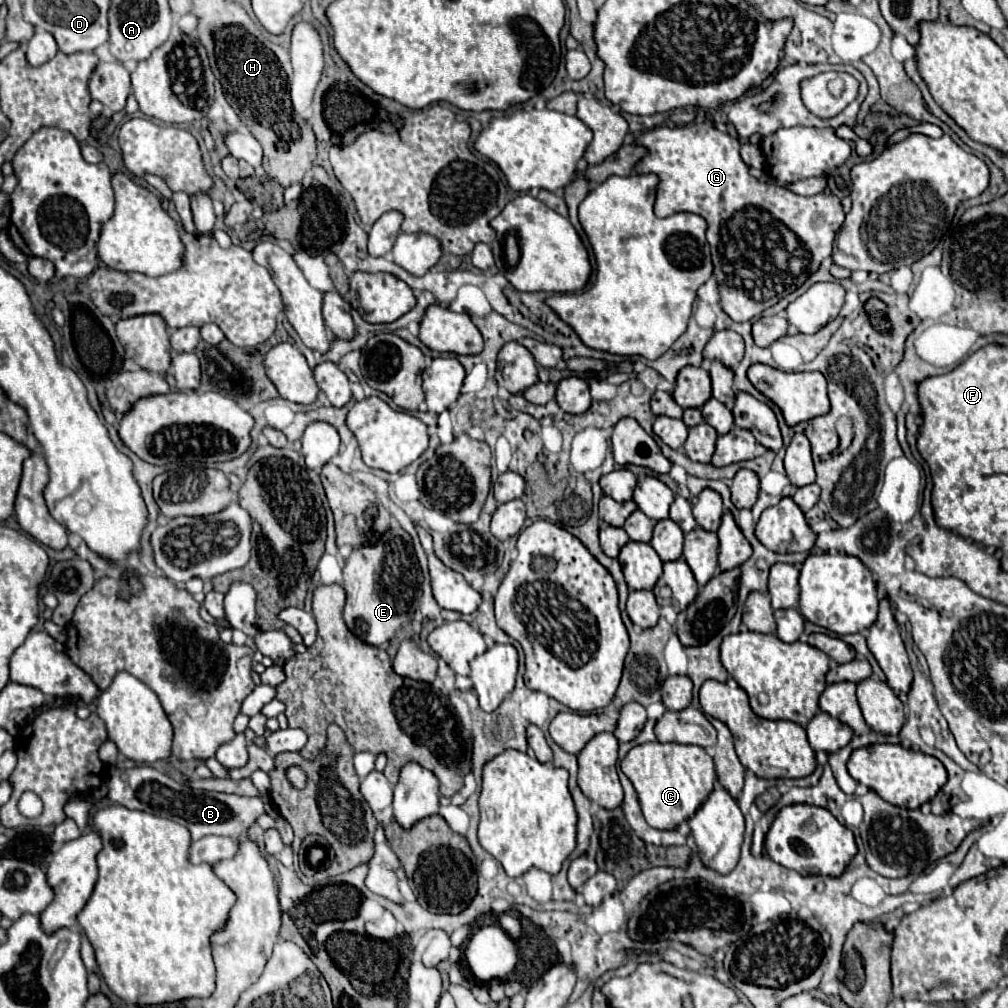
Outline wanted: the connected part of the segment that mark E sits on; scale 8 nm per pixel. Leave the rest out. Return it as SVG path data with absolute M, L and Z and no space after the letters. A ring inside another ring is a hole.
M395 523L375 543L355 547L343 567L343 587L347 591L343 617L347 627L365 643L381 647L393 639L399 627L413 619L421 585L423 573L413 551L413 541L409 533Z

